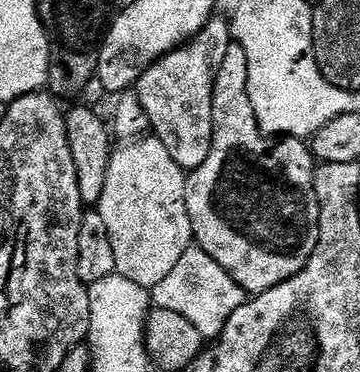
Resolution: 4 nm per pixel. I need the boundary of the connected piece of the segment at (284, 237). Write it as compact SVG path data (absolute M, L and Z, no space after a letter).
M237 43L230 44L228 55L224 55L224 63L220 63L220 71L216 75L212 99L214 100L212 103L214 138L212 139L210 154L199 169L193 170L189 174L186 182L186 202L188 203L188 215L190 216L192 231L194 232L194 241L208 255L212 255L212 259L216 259L216 263L220 263L220 267L224 267L224 271L228 271L231 279L240 288L245 289L247 294L267 293L269 289L274 289L290 277L295 277L310 262L310 257L318 246L318 224L320 223L320 211L322 209L318 205L318 196L314 186L316 158L311 146L305 140L271 139L258 126L256 111L252 111L252 99L248 99L248 55L244 55L244 47L240 47Z

